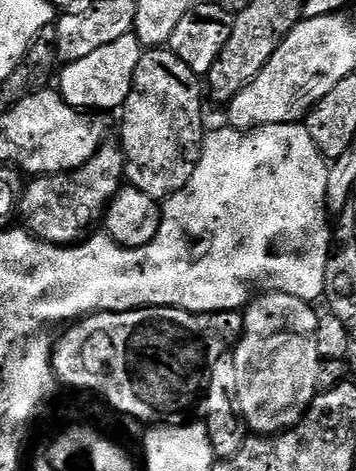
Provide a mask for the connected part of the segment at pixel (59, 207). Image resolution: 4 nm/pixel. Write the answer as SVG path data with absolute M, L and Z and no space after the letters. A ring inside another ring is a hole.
M104 144L94 158L75 170L34 176L25 183L20 199L21 225L36 238L57 246L82 241L103 221L106 207L124 185L126 156L121 145Z

